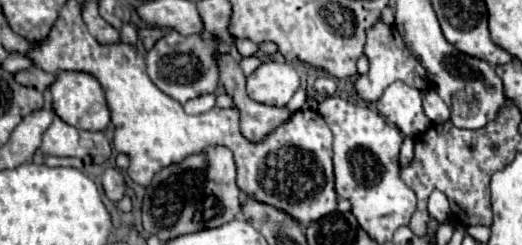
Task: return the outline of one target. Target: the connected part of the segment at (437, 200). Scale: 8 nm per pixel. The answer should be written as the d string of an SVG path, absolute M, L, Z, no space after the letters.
M432 192L432 194L430 194L430 200L428 200L428 212L430 212L430 216L432 216L438 224L444 224L446 220L456 222L454 218L448 218L448 216L452 214L452 210L450 210L448 198L446 198L442 192Z

